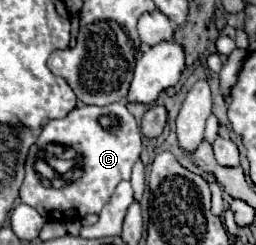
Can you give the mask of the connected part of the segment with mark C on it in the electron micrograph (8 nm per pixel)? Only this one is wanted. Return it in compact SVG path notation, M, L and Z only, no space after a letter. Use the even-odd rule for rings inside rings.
M112 103L104 107L84 105L72 109L62 119L48 121L36 145L64 145L64 155L70 155L70 151L74 151L74 167L70 171L76 169L76 183L72 179L72 173L66 173L56 175L62 181L60 187L50 187L50 181L34 169L34 159L28 159L26 177L20 187L22 203L34 207L48 221L82 219L88 213L100 213L100 209L108 203L110 195L114 193L116 185L124 179L130 179L132 167L140 159L142 133L136 119L124 103ZM100 117L106 119L106 123L102 121L100 125Z

